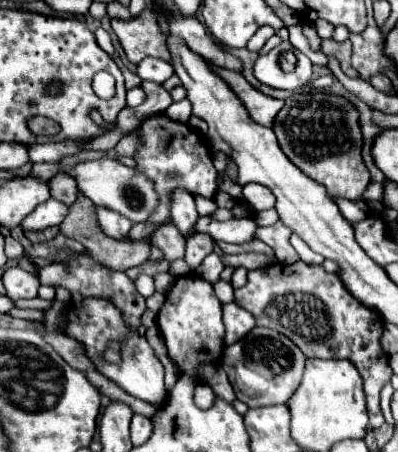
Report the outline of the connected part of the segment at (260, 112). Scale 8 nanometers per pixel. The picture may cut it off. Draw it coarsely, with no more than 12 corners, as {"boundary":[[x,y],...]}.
{"boundary":[[213,70],[241,98],[249,116],[273,128],[285,100],[255,90],[239,72]]}

